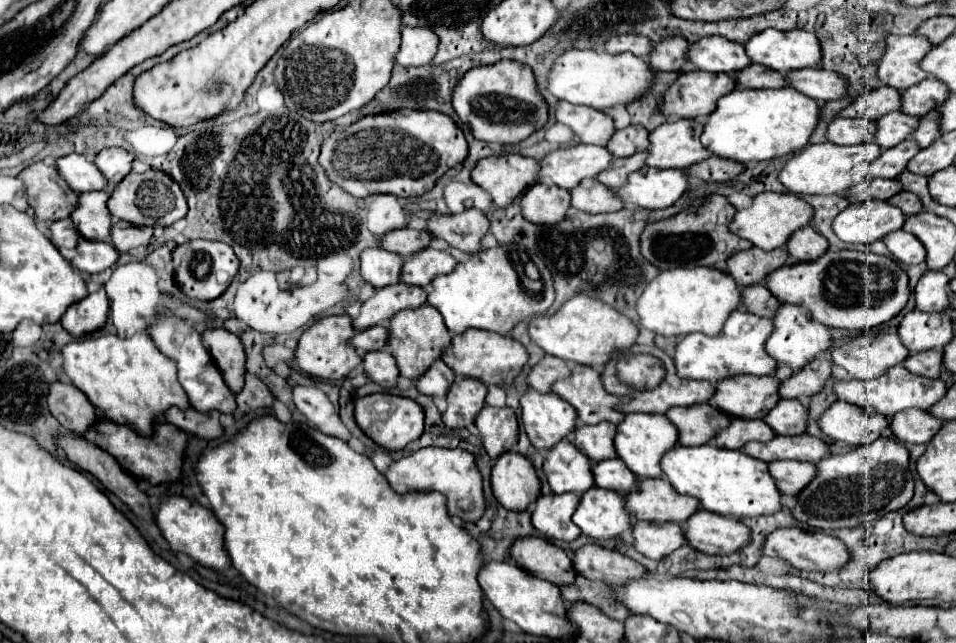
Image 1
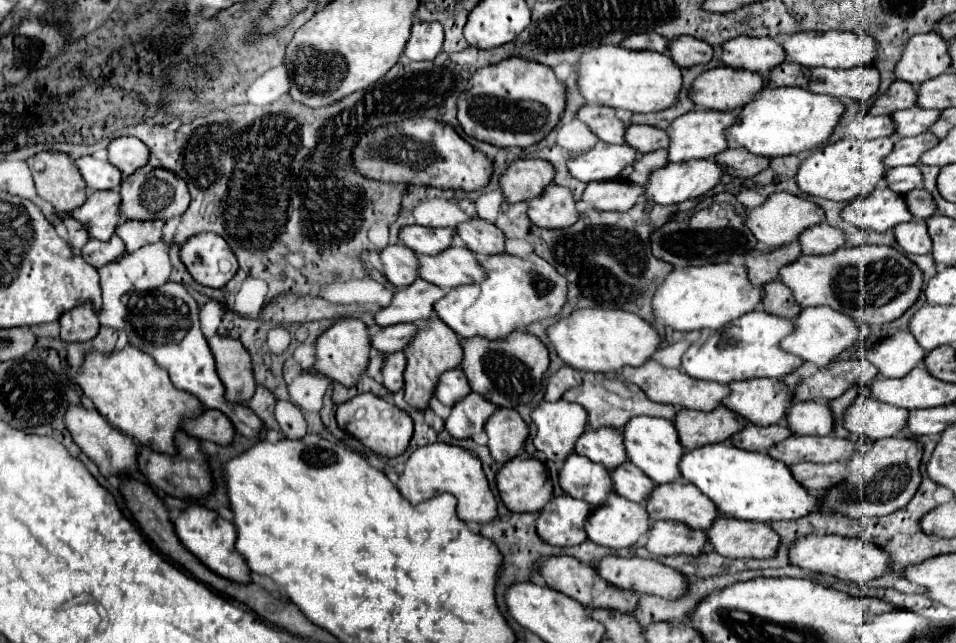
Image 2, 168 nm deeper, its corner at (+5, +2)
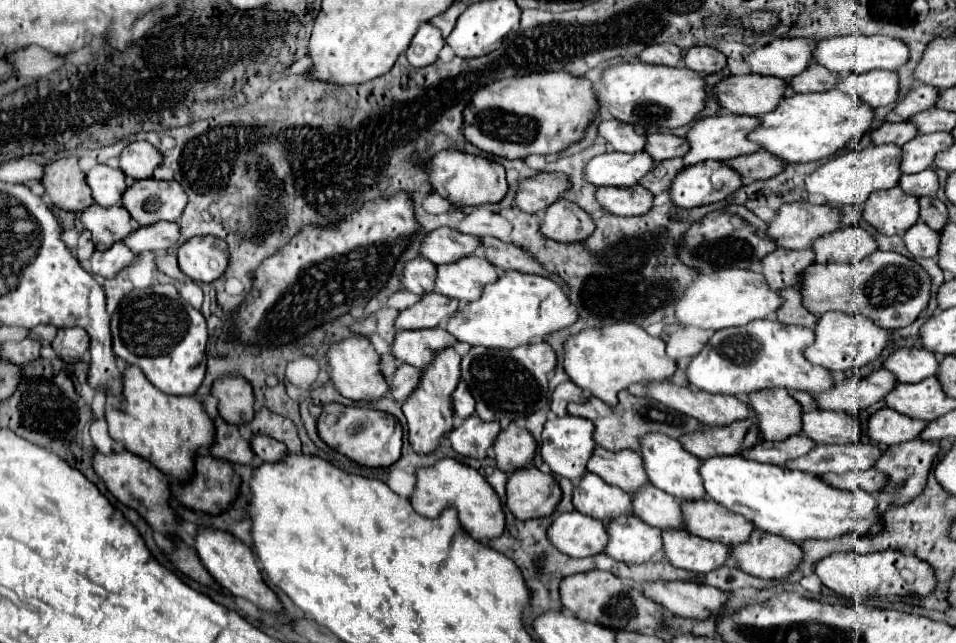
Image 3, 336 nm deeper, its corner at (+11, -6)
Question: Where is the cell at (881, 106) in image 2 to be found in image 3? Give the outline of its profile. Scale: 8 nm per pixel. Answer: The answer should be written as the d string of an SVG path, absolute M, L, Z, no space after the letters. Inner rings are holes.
M920 84L916 88L912 88L886 116L888 122L904 122L908 120L912 114L916 112L922 112L922 110L928 110L934 106L934 102L938 100L938 88L932 88L932 86L926 86L926 84Z

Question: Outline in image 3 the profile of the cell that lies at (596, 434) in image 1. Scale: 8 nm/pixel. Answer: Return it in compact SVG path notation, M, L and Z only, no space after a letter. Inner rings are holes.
M596 446L586 468L598 474L606 484L618 486L628 494L632 494L636 488L648 482L640 454L634 450L612 452Z

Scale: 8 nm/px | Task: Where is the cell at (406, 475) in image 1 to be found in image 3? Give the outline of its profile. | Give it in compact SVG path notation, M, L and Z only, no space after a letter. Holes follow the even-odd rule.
M442 458L432 466L422 466L416 468L416 486L410 496L410 504L420 516L426 518L436 518L442 508L456 508L458 510L458 520L464 524L464 530L474 538L474 540L490 540L502 534L506 526L506 518L500 506L500 500L492 486L480 476L478 470L460 464L454 458Z

